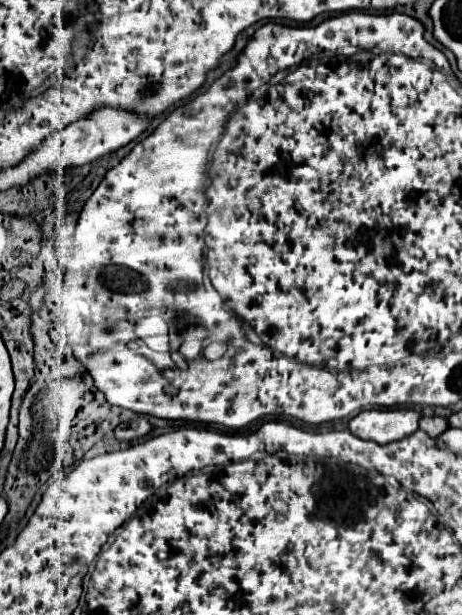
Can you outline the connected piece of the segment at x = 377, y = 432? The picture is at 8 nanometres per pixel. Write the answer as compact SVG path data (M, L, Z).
M384 409L384 411L362 411L350 423L348 429L360 439L376 443L394 443L418 429L420 413L414 409Z

